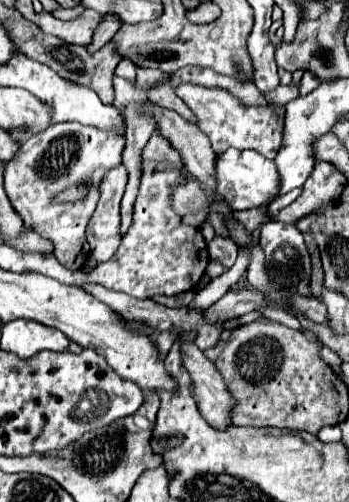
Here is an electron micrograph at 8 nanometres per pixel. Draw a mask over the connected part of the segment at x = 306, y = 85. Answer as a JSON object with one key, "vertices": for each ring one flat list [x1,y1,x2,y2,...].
{"vertices":[[306,71,304,73,304,77,302,77,302,81,300,81,300,87,298,87,298,91,300,91,300,95,308,95,312,89,316,89,320,85,320,81,318,81,318,77,314,77,310,71]]}

